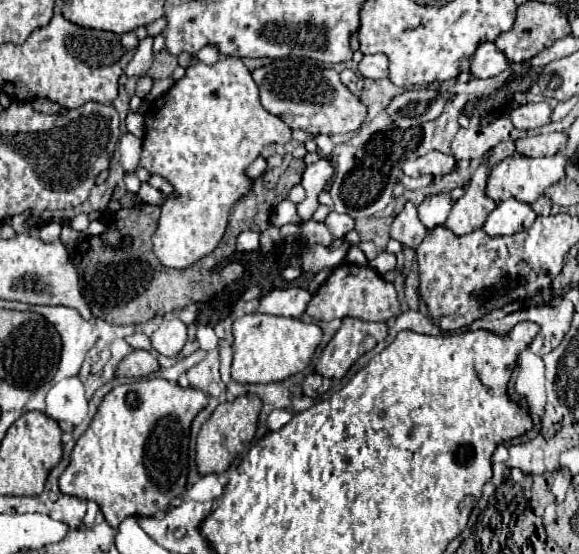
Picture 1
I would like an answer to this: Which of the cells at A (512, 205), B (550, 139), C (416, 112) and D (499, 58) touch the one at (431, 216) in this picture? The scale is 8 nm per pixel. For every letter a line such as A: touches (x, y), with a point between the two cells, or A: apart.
A: apart
B: apart
C: apart
D: apart

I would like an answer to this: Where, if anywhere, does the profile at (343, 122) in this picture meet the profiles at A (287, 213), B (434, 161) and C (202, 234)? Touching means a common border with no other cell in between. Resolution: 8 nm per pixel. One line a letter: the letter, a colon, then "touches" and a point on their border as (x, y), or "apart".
A: apart
B: apart
C: touches (264, 108)

